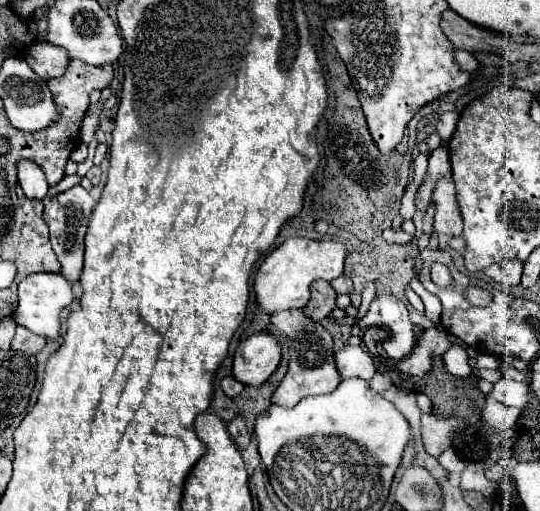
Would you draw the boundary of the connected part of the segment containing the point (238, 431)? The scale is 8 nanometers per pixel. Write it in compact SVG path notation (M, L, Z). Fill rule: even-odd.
M239 414L239 416L235 416L235 418L227 424L227 428L229 428L231 438L233 438L233 440L239 440L239 448L247 448L247 446L249 446L251 432L249 432L247 422L245 422L245 418L243 418L241 414Z

